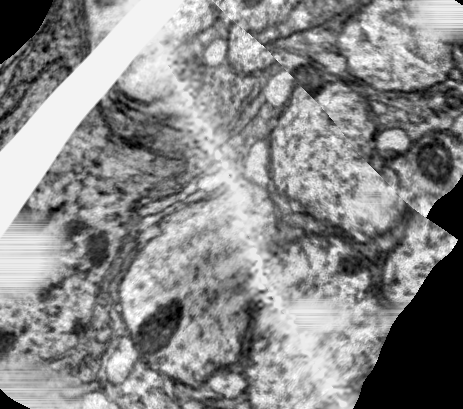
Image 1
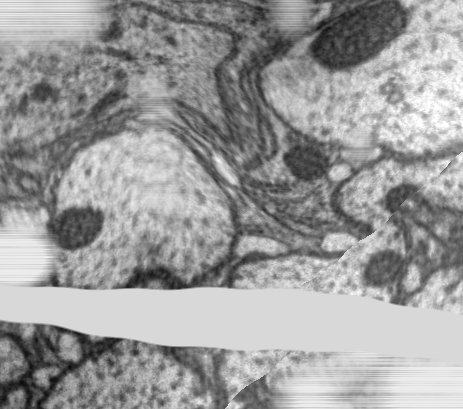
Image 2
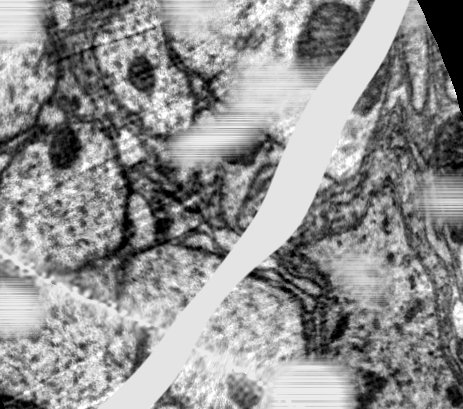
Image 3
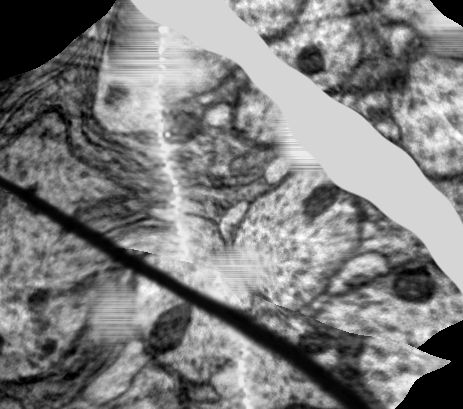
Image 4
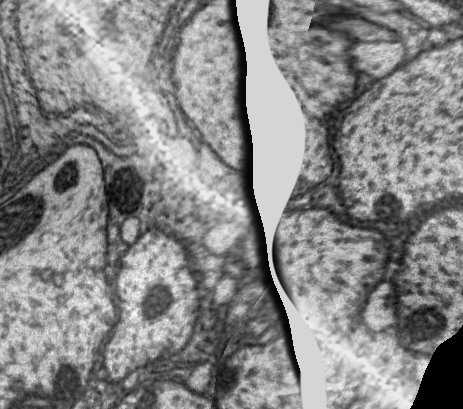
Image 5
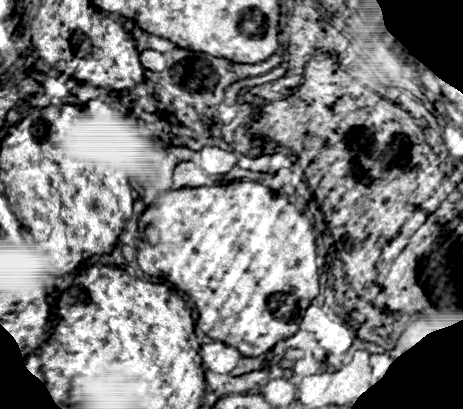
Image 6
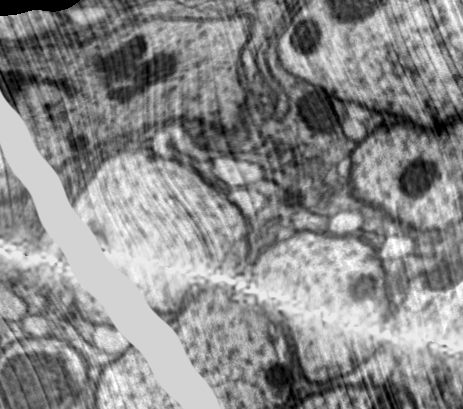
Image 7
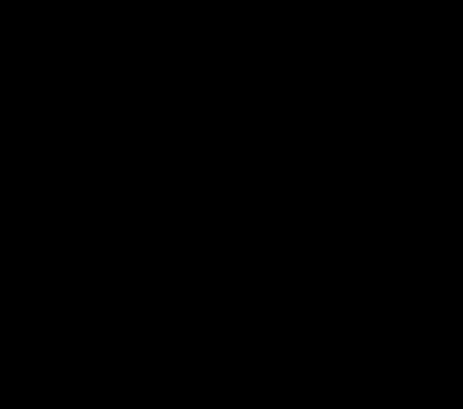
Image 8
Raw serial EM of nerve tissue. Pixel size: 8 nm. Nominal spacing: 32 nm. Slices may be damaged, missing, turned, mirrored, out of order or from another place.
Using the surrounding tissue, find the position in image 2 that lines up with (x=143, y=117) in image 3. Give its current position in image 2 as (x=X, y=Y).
(x=362, y=218)

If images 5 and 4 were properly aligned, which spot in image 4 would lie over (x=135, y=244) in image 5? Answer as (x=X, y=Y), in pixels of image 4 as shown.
(x=236, y=109)

